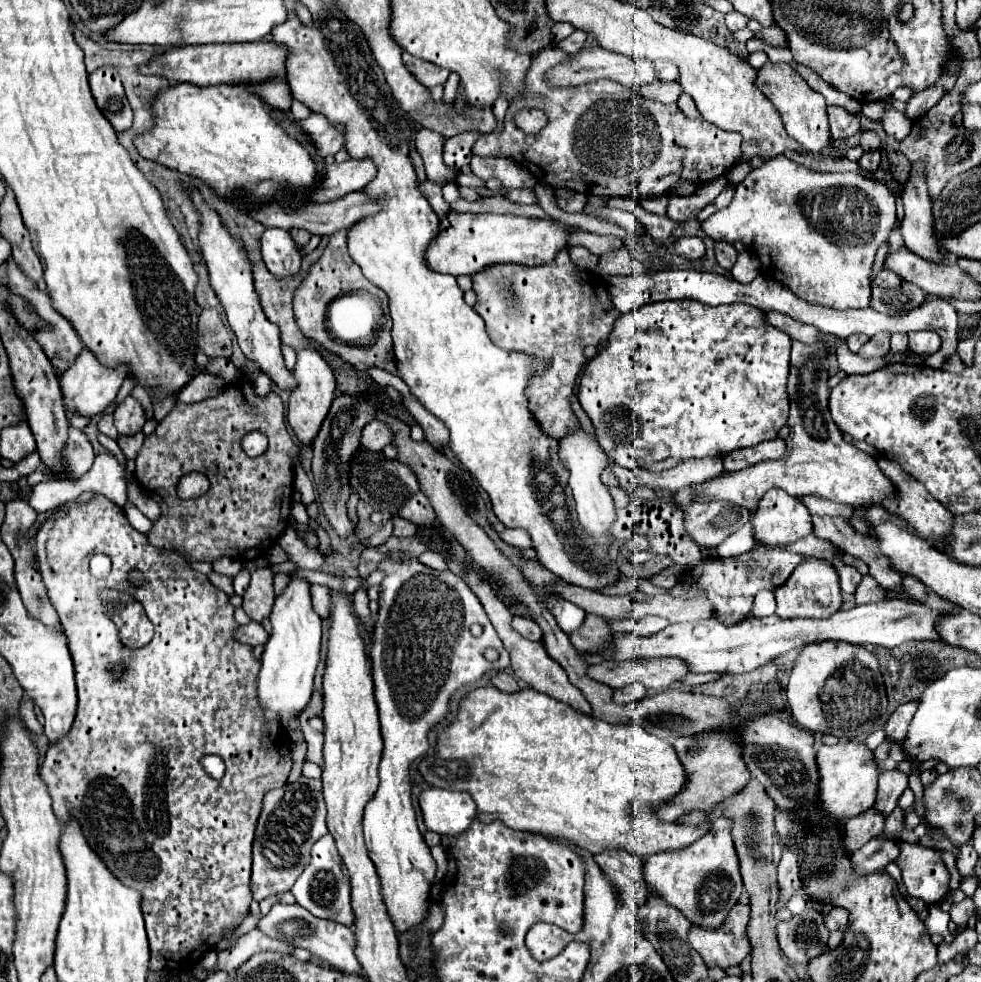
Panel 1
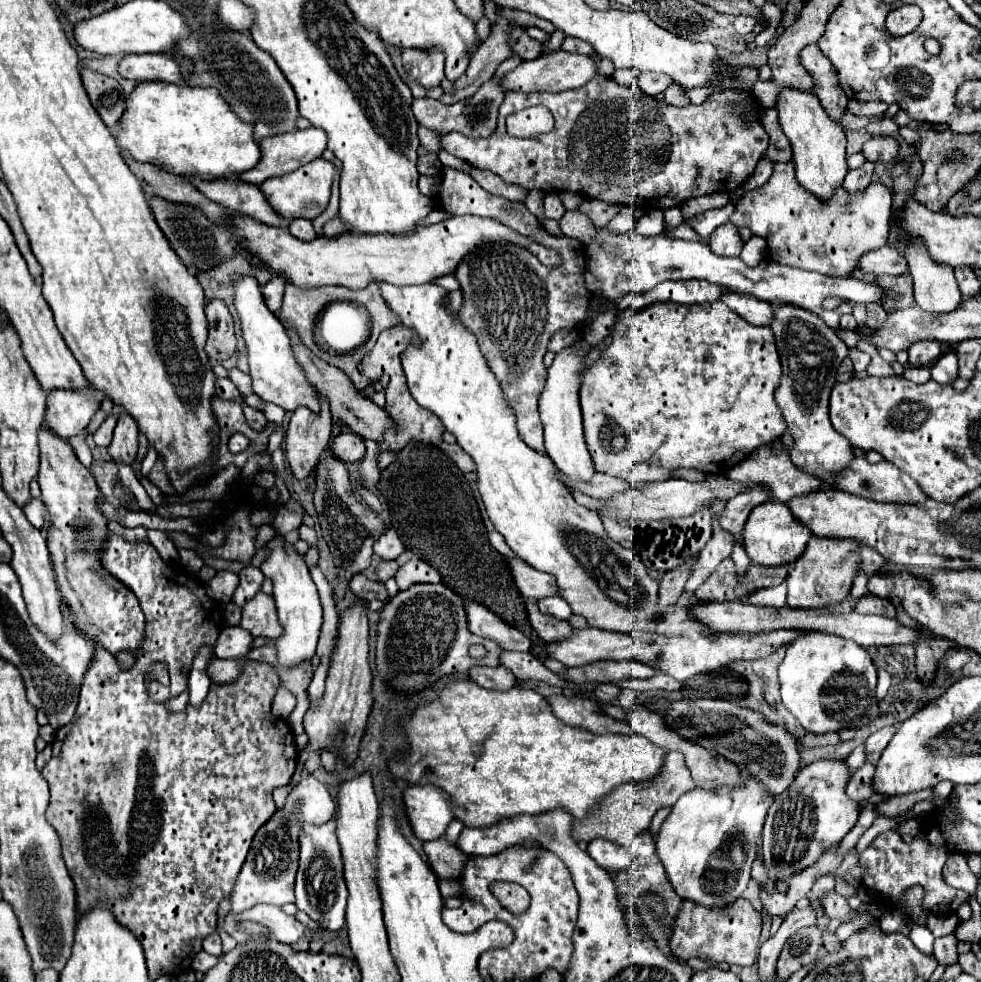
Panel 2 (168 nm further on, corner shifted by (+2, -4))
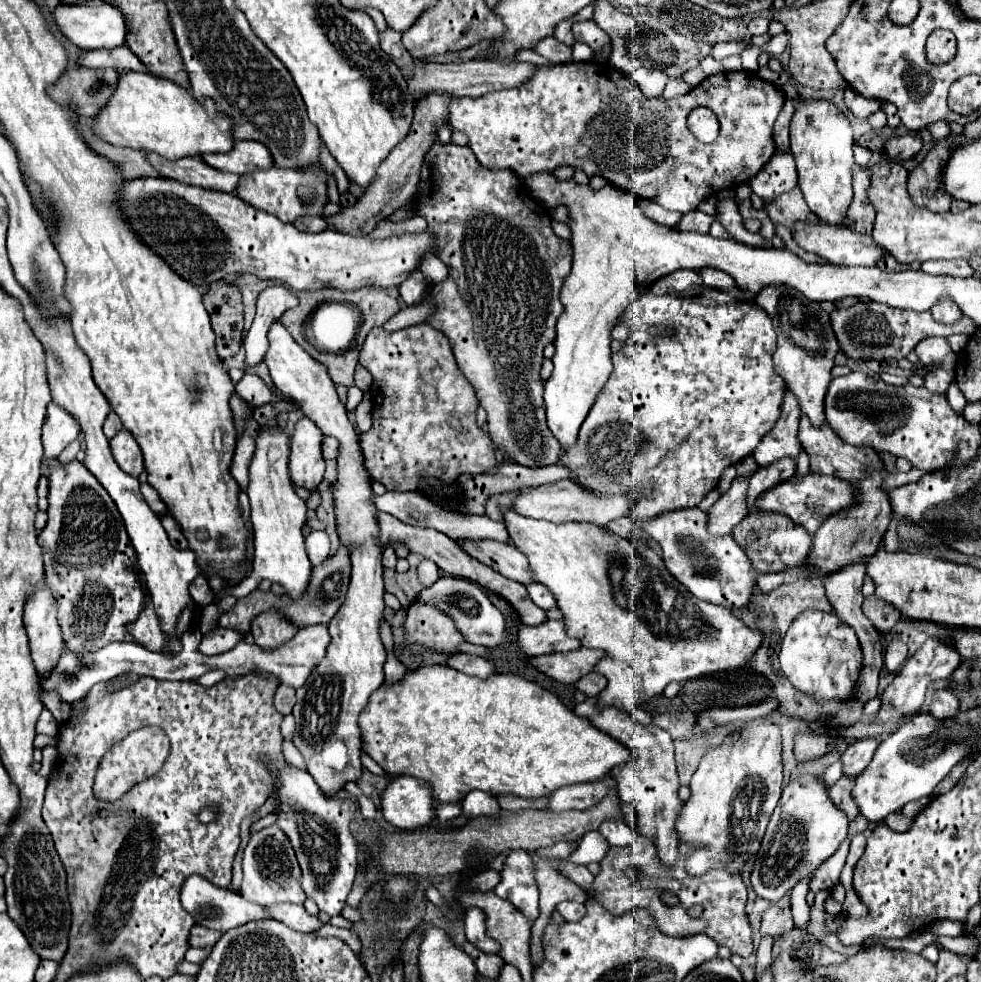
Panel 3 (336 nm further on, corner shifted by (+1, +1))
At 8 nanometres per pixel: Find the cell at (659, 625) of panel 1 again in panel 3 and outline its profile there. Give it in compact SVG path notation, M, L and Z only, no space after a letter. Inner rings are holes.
M736 477L732 481L732 487L728 493L724 493L710 509L710 533L730 533L748 513L746 507L746 489L748 489L748 477Z

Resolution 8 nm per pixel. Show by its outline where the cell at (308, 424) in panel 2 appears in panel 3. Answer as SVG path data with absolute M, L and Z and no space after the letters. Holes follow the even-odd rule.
M300 417L290 435L290 477L294 485L314 491L324 475L322 431L308 417Z

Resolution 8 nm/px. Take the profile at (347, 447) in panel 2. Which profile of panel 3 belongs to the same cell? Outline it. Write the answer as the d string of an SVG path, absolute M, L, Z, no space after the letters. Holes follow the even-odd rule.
M324 437L322 439L322 455L324 455L324 459L336 459L338 453L340 453L338 441L334 441L334 437Z

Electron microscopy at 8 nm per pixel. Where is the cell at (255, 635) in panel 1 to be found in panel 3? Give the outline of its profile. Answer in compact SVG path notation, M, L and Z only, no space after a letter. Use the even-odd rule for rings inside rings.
M216 627L210 635L206 635L200 643L200 651L204 655L218 655L224 651L230 651L234 645L242 641L242 633L236 629L226 629L226 627Z

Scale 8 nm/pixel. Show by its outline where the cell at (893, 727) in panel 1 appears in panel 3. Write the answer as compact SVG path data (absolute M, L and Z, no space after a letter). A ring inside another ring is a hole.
M862 737L858 741L854 741L846 753L842 755L842 763L844 763L844 775L848 777L858 777L868 763L872 761L872 755L878 747L878 739L876 737Z

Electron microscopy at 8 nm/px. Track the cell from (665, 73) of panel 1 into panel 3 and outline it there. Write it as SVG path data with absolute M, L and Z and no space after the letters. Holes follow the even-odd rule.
M638 67L630 79L640 87L640 91L646 97L658 97L662 95L666 83L668 83L668 75L662 69L656 67Z

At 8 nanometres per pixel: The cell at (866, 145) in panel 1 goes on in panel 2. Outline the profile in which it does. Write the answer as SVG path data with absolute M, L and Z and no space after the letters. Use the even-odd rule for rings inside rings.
M873 136L865 146L863 154L869 162L893 164L899 156L899 142L893 136Z

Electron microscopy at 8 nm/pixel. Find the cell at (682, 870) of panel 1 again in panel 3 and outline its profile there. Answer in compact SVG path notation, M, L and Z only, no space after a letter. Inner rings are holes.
M760 719L758 723L752 723L748 729L740 731L740 733L728 735L728 737L722 741L722 745L712 747L712 749L704 755L704 759L700 761L700 765L698 765L698 769L696 769L692 781L690 781L690 799L684 801L684 807L682 807L682 811L680 811L680 815L678 815L678 821L676 821L676 835L678 835L678 841L692 847L692 851L686 853L686 871L688 871L688 875L698 877L698 875L702 875L702 873L708 873L710 869L730 869L730 873L742 873L744 865L746 865L748 859L750 859L750 853L758 853L758 845L760 845L760 841L762 841L762 837L764 837L766 825L768 825L768 821L770 821L770 815L772 815L772 811L774 811L774 807L776 807L776 803L778 803L778 799L780 799L780 793L782 793L782 757L780 757L780 755L782 755L782 753L780 753L780 729L778 729L776 725L772 725L768 719Z

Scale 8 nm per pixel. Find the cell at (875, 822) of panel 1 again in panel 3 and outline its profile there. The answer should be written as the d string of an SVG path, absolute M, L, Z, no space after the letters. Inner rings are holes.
M786 899L778 901L774 905L774 909L766 909L764 915L762 915L762 935L772 935L772 937L778 937L778 935L784 935L792 929L792 914L790 910L790 903Z

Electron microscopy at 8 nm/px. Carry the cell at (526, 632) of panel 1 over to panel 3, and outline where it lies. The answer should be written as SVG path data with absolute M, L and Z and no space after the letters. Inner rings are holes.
M440 577L434 585L422 589L418 595L420 601L432 601L440 611L450 615L458 627L458 631L466 637L468 643L498 647L506 643L506 623L502 613L488 601L486 593L468 579L454 579L454 577Z

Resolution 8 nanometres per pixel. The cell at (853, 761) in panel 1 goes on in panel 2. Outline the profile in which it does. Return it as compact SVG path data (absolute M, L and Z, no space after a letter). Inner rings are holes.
M817 760L801 768L791 786L775 798L763 826L761 848L761 862L773 884L789 880L793 874L799 874L817 862L825 850L837 846L857 824L859 804L845 798L845 782L849 774L849 768L841 760Z

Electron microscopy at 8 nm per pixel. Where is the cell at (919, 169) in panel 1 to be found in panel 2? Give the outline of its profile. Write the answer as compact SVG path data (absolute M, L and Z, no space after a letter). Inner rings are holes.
M919 240L905 248L909 274L915 280L915 302L931 314L949 314L961 304L961 292L953 278L953 268L933 262Z

